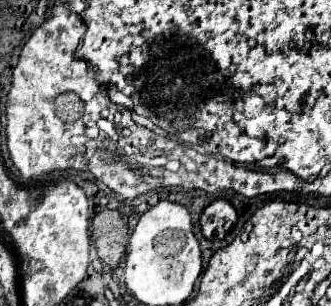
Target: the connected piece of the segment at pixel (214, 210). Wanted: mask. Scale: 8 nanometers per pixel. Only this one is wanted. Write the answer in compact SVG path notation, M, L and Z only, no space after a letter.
M215 200L201 214L201 234L209 240L221 240L235 222L235 208L227 200Z

